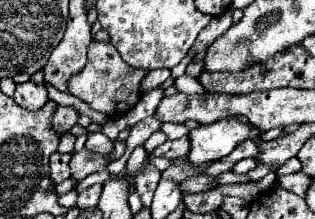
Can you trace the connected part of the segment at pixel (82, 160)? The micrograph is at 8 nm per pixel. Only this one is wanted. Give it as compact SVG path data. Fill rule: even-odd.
M116 141L116 149L106 157L95 154L84 147L79 152L75 152L71 157L69 163L71 177L80 181L89 174L106 167L108 162L118 159L122 153L124 153L124 141L122 143Z

